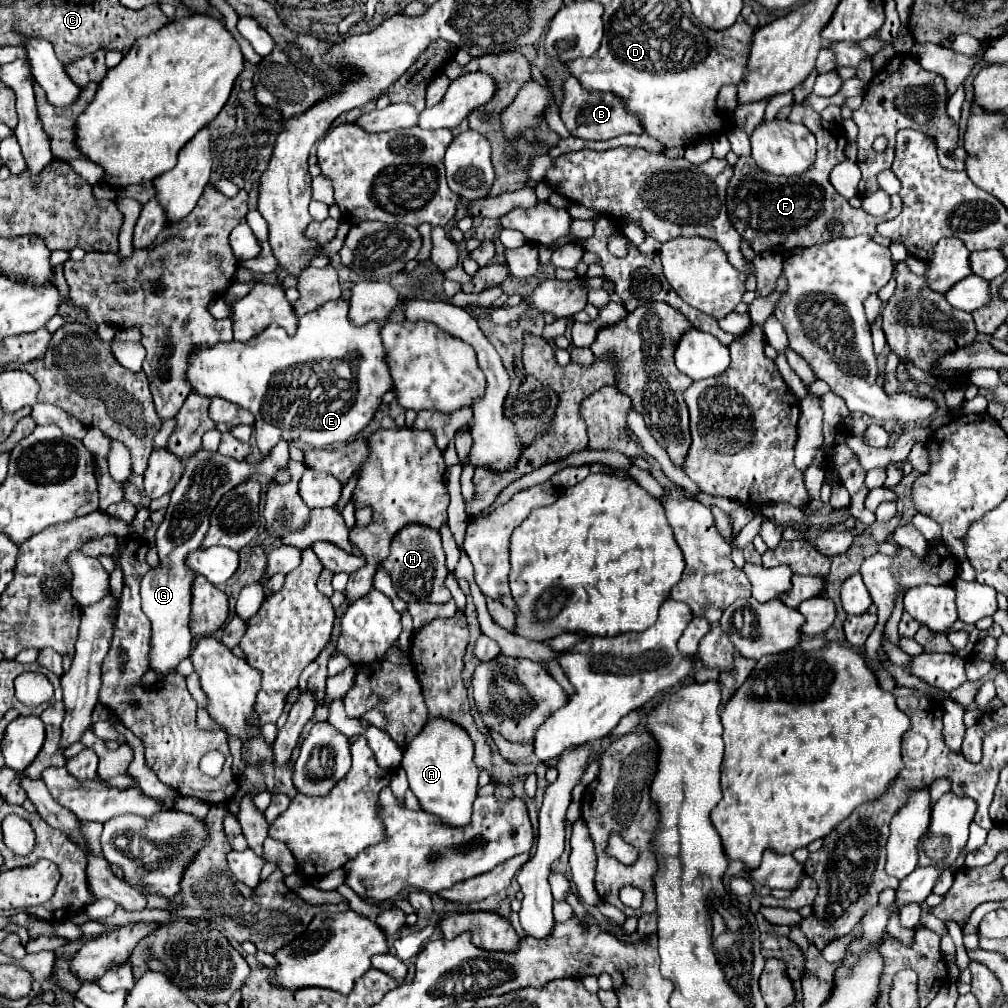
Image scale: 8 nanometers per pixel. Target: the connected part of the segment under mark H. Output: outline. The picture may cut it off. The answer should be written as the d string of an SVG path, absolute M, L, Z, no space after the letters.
M408 523L406 527L402 527L392 537L390 555L384 559L384 567L392 575L392 583L394 583L398 597L406 603L414 603L414 601L444 603L450 599L450 591L444 585L444 579L448 575L446 553L442 549L440 533L430 529L428 525Z

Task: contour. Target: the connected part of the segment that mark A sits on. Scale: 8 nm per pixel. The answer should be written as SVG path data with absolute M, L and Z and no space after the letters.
M430 719L422 731L404 749L400 767L406 771L410 789L418 797L424 811L438 815L444 823L468 825L472 803L478 791L478 767L474 763L474 745L468 733L448 719Z

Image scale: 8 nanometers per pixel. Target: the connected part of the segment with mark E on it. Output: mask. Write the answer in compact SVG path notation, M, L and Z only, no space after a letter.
M332 299L332 301L324 303L324 305L320 305L318 309L302 315L298 319L296 335L288 335L278 325L270 325L268 329L264 329L262 333L258 333L256 337L252 337L246 343L238 343L238 341L224 343L224 341L220 341L216 345L198 345L188 355L186 381L190 383L194 393L198 393L202 397L210 397L210 399L212 397L222 397L222 399L226 399L226 401L230 401L234 405L240 405L242 409L248 409L256 417L256 447L260 449L262 457L266 457L278 441L302 441L308 447L318 447L318 449L320 447L334 447L338 443L348 443L352 437L356 437L360 431L364 431L364 427L372 421L372 417L380 409L382 397L392 389L392 375L390 375L390 369L388 369L388 363L386 363L386 349L384 349L384 343L382 343L382 337L380 337L380 331L382 331L384 325L378 323L378 321L370 321L366 325L354 325L348 319L348 311L350 311L350 301L346 301L346 299Z

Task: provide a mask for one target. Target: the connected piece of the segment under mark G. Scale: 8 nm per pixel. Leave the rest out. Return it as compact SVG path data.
M198 451L186 461L184 477L172 491L172 499L160 529L156 531L156 549L160 557L160 567L150 569L142 579L142 609L152 621L152 641L150 641L150 667L158 673L168 673L186 659L192 651L192 633L188 629L190 617L190 583L194 575L186 569L186 555L196 551L208 531L208 517L214 505L242 483L250 475L250 463L224 457L218 451Z

